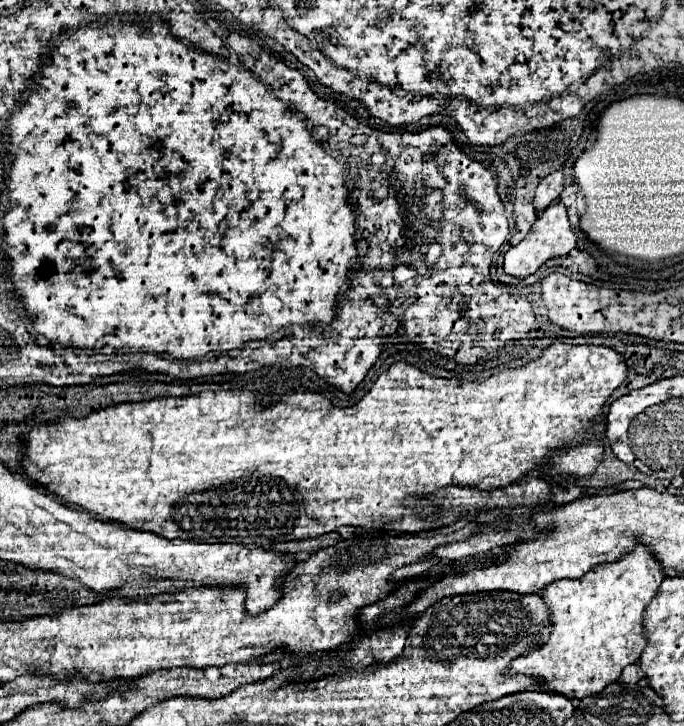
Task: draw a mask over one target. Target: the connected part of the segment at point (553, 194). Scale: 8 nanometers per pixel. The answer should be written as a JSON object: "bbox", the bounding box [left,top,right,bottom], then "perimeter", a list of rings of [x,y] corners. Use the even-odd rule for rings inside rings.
{"bbox":[535,170,563,212],"perimeter":[[[561,170],[545,176],[541,180],[541,184],[537,186],[537,192],[535,192],[535,210],[541,212],[551,202],[555,202],[559,198],[561,190],[563,190],[563,172]]]}

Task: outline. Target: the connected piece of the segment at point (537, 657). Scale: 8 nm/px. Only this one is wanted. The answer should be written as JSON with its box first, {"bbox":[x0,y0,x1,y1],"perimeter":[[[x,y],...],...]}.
{"bbox":[511,544,665,698],"perimeter":[[[635,544],[631,552],[621,556],[615,562],[599,564],[593,568],[593,572],[587,572],[579,580],[557,580],[549,584],[545,590],[541,590],[541,596],[545,596],[545,604],[549,604],[551,620],[553,620],[553,632],[547,644],[543,644],[541,650],[533,650],[531,654],[519,656],[511,662],[513,674],[527,674],[527,676],[539,676],[545,680],[547,692],[565,694],[569,698],[585,698],[595,692],[601,692],[607,684],[615,682],[623,668],[627,664],[635,664],[647,646],[645,642],[645,608],[651,602],[651,598],[657,594],[659,584],[663,582],[665,574],[649,546]]]}

